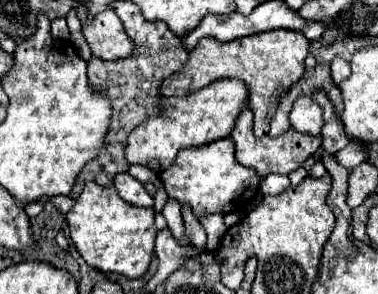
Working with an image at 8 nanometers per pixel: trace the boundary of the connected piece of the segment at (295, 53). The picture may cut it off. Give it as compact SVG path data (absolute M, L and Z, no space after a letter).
M272 30L240 40L230 40L228 44L204 38L188 52L188 64L184 64L176 76L170 76L164 80L164 84L160 84L160 92L162 96L186 96L218 78L242 80L250 92L248 108L254 112L254 136L264 136L268 134L270 120L276 112L276 102L304 74L308 44L310 42L304 38L304 34L294 30Z

